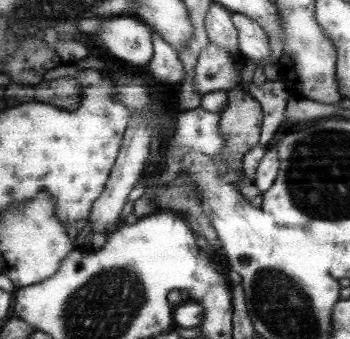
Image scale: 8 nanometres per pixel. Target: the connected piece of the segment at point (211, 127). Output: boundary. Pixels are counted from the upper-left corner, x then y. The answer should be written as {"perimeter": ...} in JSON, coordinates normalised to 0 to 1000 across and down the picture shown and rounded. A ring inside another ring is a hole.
{"perimeter":[[[560,319],[543,327],[514,327],[509,336],[506,375],[500,375],[497,419],[471,440],[466,457],[469,499],[457,510],[454,537],[440,546],[474,549],[514,513],[514,484],[520,466],[537,448],[574,448],[597,463],[634,454],[643,442],[643,404],[631,386],[631,333],[597,330],[583,319]]]}

